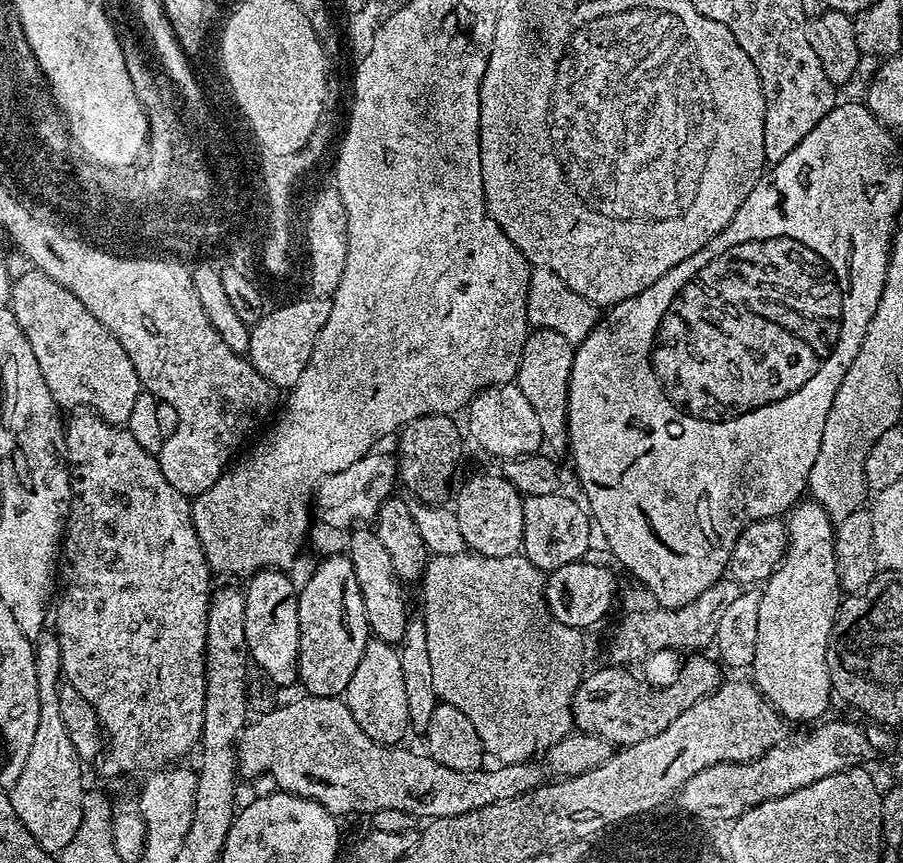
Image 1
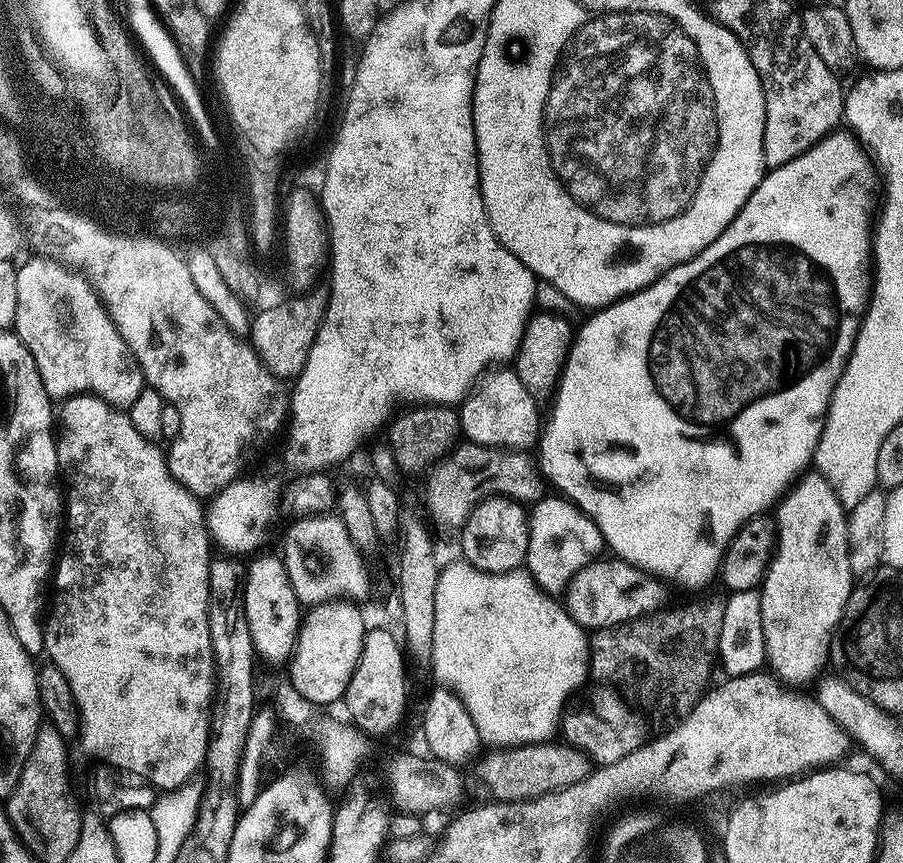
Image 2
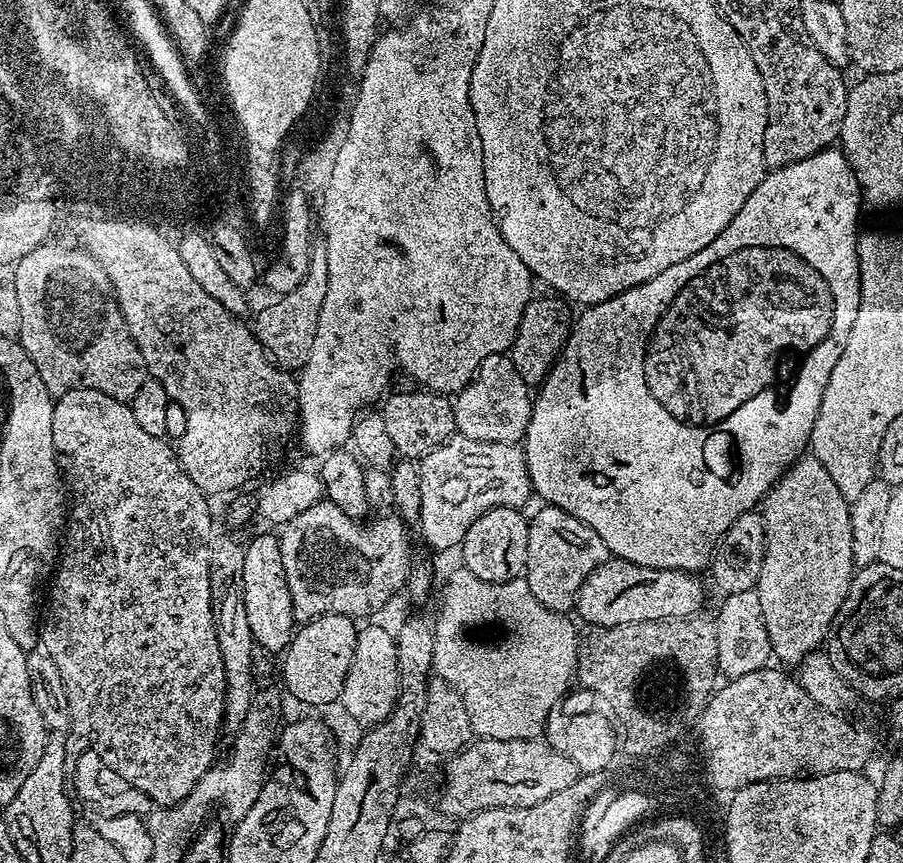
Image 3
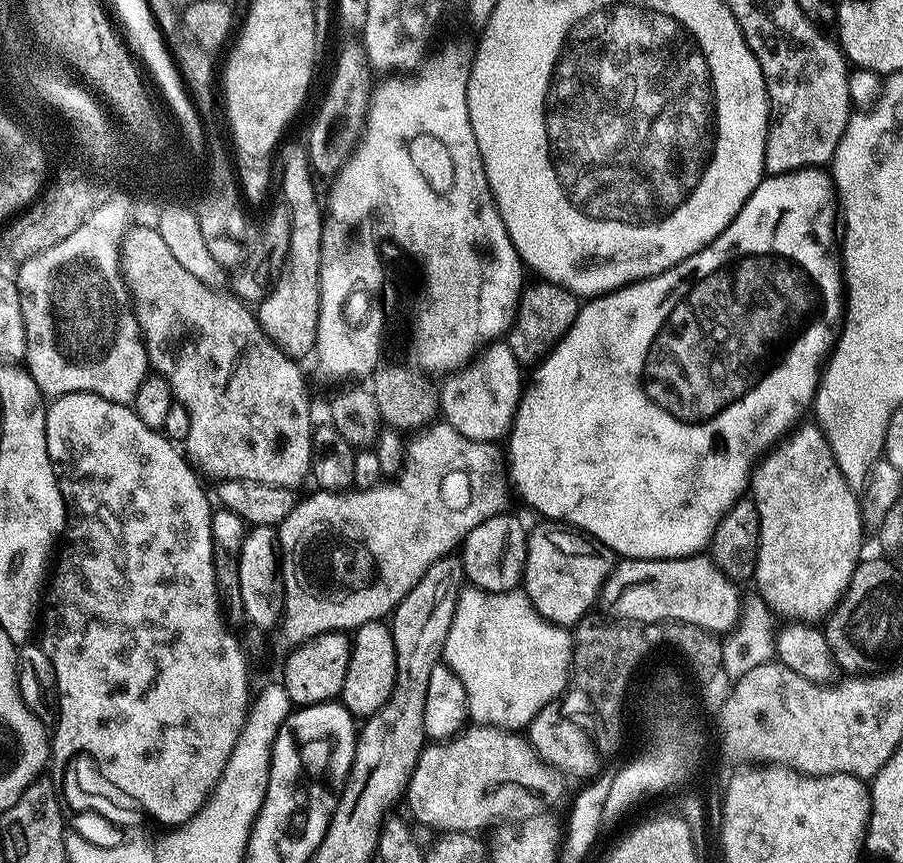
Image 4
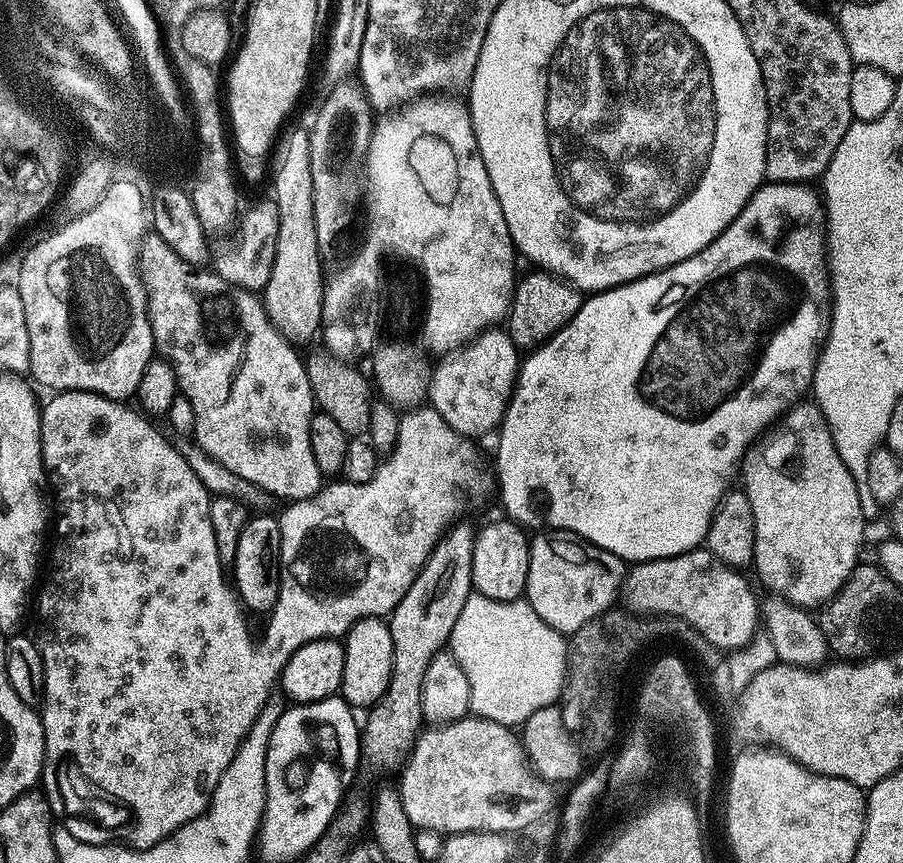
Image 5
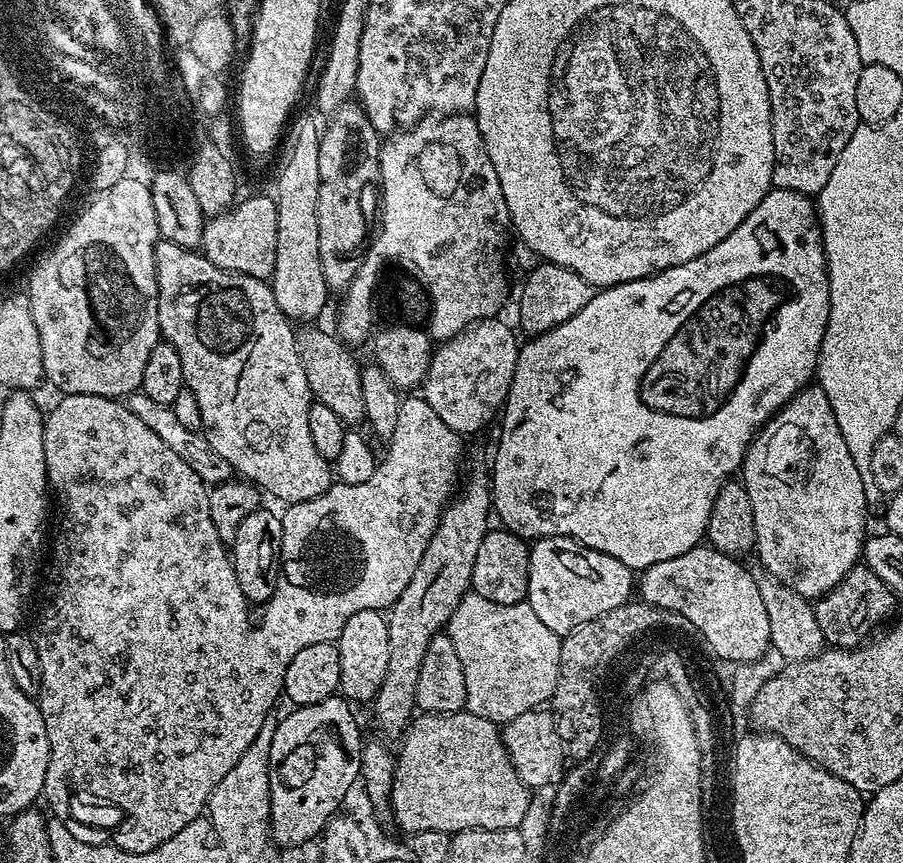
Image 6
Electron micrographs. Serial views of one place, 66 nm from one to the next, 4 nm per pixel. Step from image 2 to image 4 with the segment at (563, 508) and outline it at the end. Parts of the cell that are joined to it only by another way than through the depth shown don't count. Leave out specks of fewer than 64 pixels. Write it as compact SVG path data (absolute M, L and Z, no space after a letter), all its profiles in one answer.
M540 522L528 533L522 591L551 624L576 626L594 608L600 588L617 563L616 553L591 536L559 522Z

